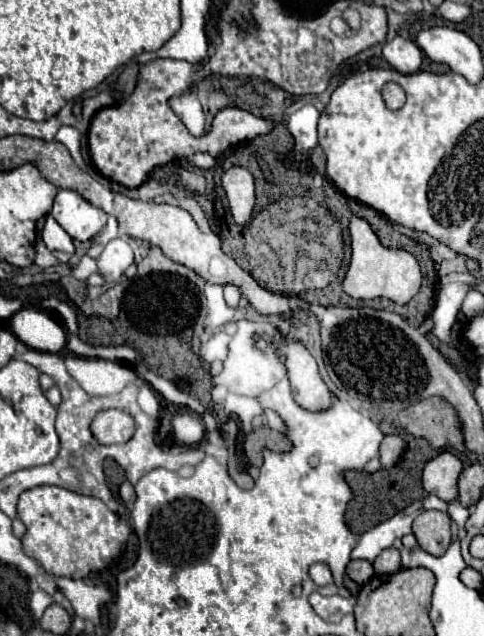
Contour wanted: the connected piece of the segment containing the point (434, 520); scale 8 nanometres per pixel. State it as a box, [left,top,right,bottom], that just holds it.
[413,510,451,556]

